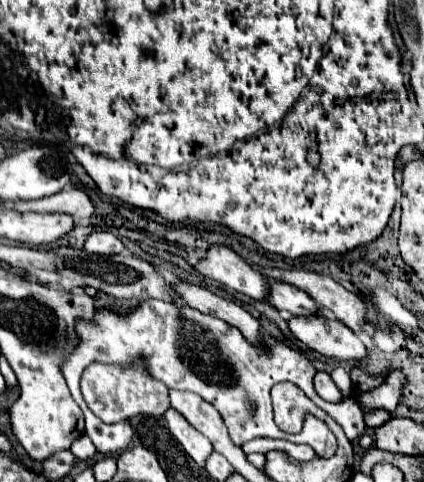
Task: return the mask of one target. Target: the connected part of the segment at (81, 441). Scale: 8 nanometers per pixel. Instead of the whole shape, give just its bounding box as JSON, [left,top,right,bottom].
[70,435,96,461]

